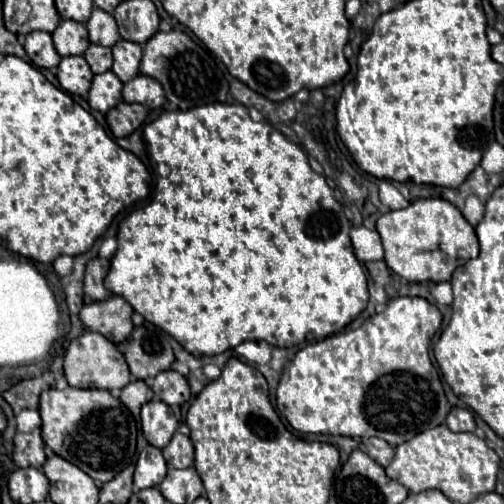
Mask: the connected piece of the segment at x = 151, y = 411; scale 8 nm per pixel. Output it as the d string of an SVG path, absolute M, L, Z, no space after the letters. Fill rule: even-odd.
M150 400L142 406L142 432L152 446L164 448L176 430L178 420L162 400Z

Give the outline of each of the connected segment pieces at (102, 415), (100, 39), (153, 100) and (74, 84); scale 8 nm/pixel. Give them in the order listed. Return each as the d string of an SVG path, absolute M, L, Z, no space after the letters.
M44 390L40 396L42 438L58 456L76 464L90 478L104 484L122 470L122 444L124 444L124 468L128 468L136 454L136 420L130 410L114 398L108 390Z
M100 8L92 10L92 16L86 22L86 26L88 26L88 32L90 32L92 44L114 46L120 40L114 16L108 14L108 12L104 12L104 10L100 10Z
M136 76L124 84L124 102L138 102L146 108L160 108L164 104L164 90L158 80L150 76Z
M66 56L60 60L58 64L58 82L60 86L74 94L74 96L88 96L90 84L92 84L92 70L88 68L88 62L84 60L84 56Z

